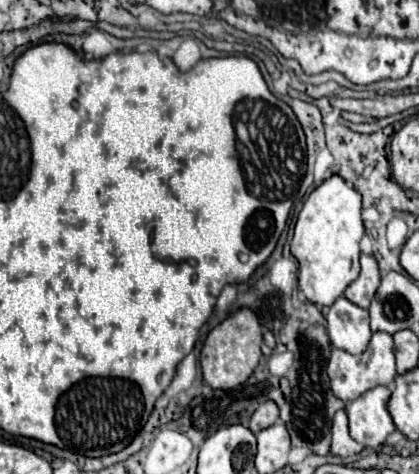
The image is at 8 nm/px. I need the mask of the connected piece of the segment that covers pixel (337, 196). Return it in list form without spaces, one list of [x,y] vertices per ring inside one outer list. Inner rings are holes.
[[[340,176],[324,180],[304,202],[292,238],[292,254],[300,262],[298,288],[304,296],[322,306],[334,304],[344,294],[346,286],[358,278],[360,272],[360,238],[364,236],[364,224],[360,216],[360,194],[348,186]]]

